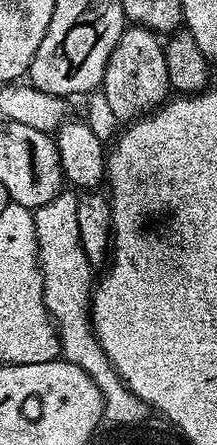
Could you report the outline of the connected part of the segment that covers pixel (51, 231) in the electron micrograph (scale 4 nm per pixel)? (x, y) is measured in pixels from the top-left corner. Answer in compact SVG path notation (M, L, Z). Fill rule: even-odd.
M63 189L47 205L36 208L33 211L35 221L35 237L37 238L37 260L41 262L41 276L43 277L43 301L47 305L49 315L53 319L53 324L57 327L59 341L61 342L61 358L66 359L71 365L79 365L95 385L99 385L99 393L103 397L105 406L104 418L113 423L141 423L148 415L151 415L150 404L145 403L139 397L135 397L129 391L116 369L111 365L107 353L99 345L97 335L91 330L91 292L95 286L94 264L89 263L84 249L81 247L78 226L78 214L76 205L78 192L73 189Z

